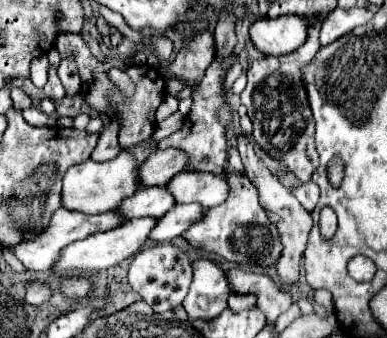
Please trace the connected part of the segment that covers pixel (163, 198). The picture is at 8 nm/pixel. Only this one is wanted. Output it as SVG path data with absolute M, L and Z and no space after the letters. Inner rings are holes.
M143 187L131 199L125 199L119 211L121 215L125 215L125 219L147 215L155 215L159 219L171 207L175 207L175 197L167 191L167 187Z

